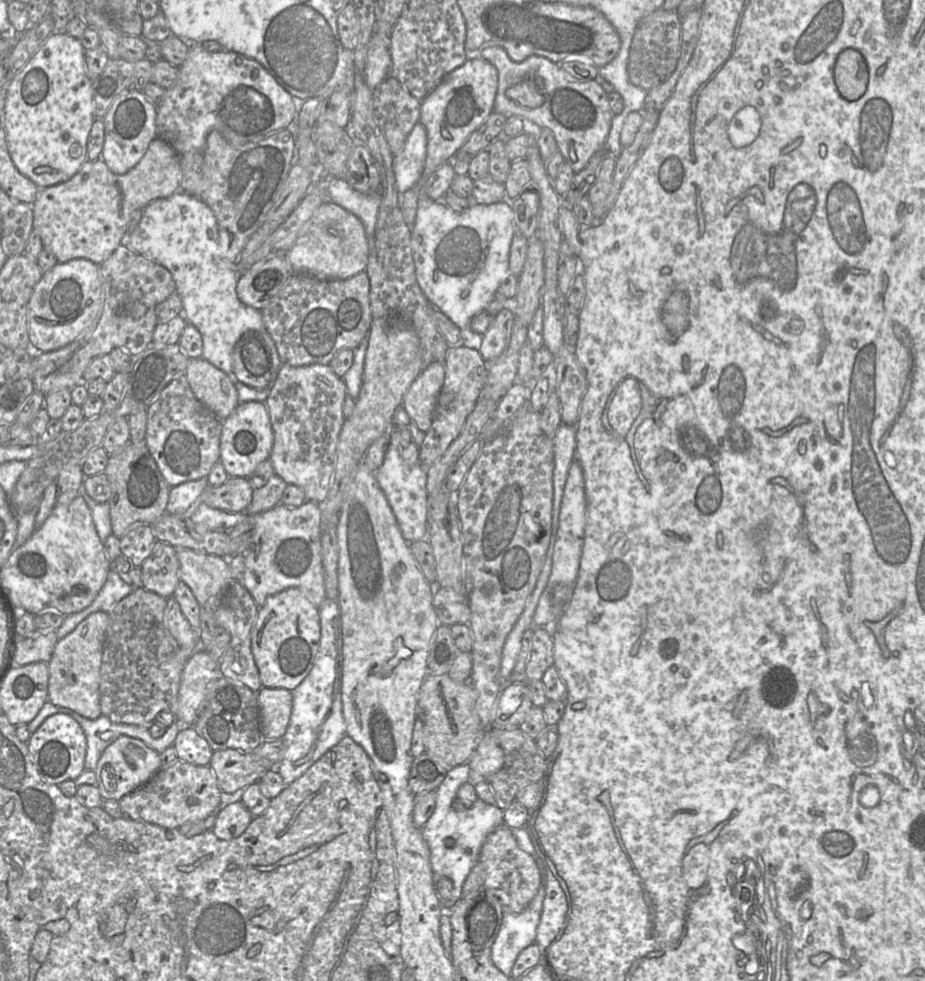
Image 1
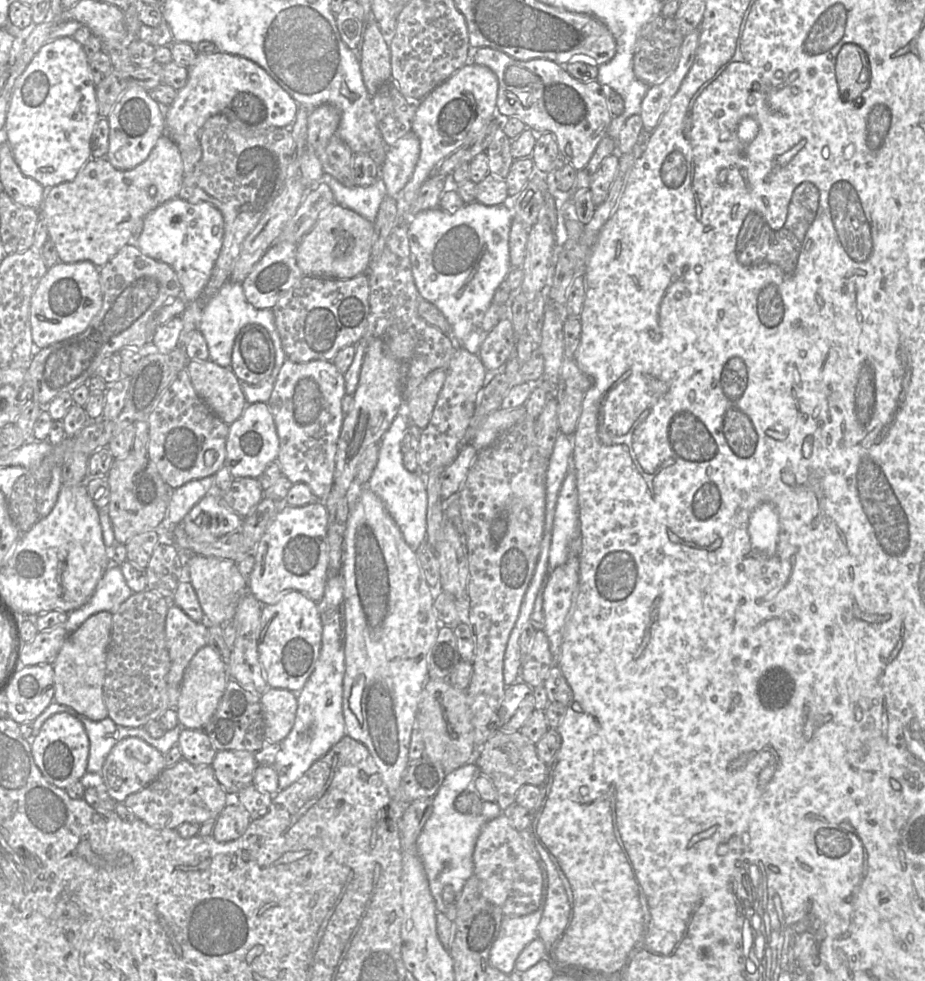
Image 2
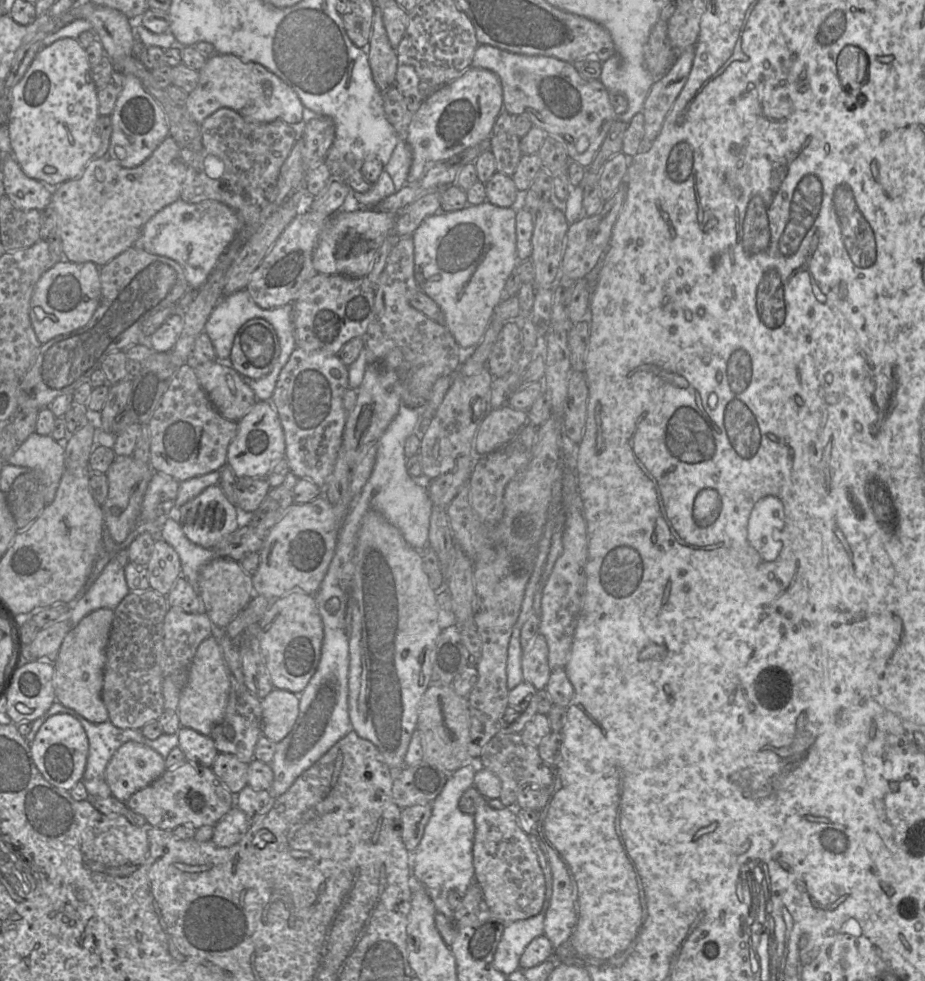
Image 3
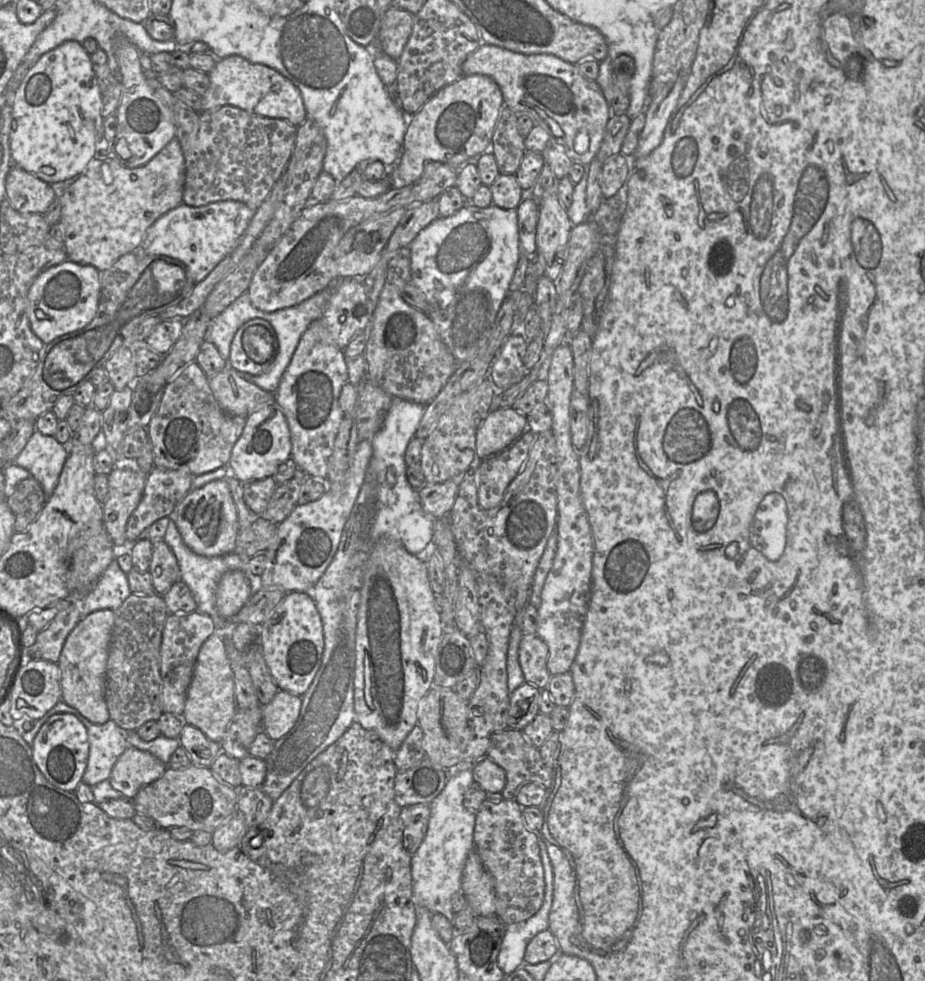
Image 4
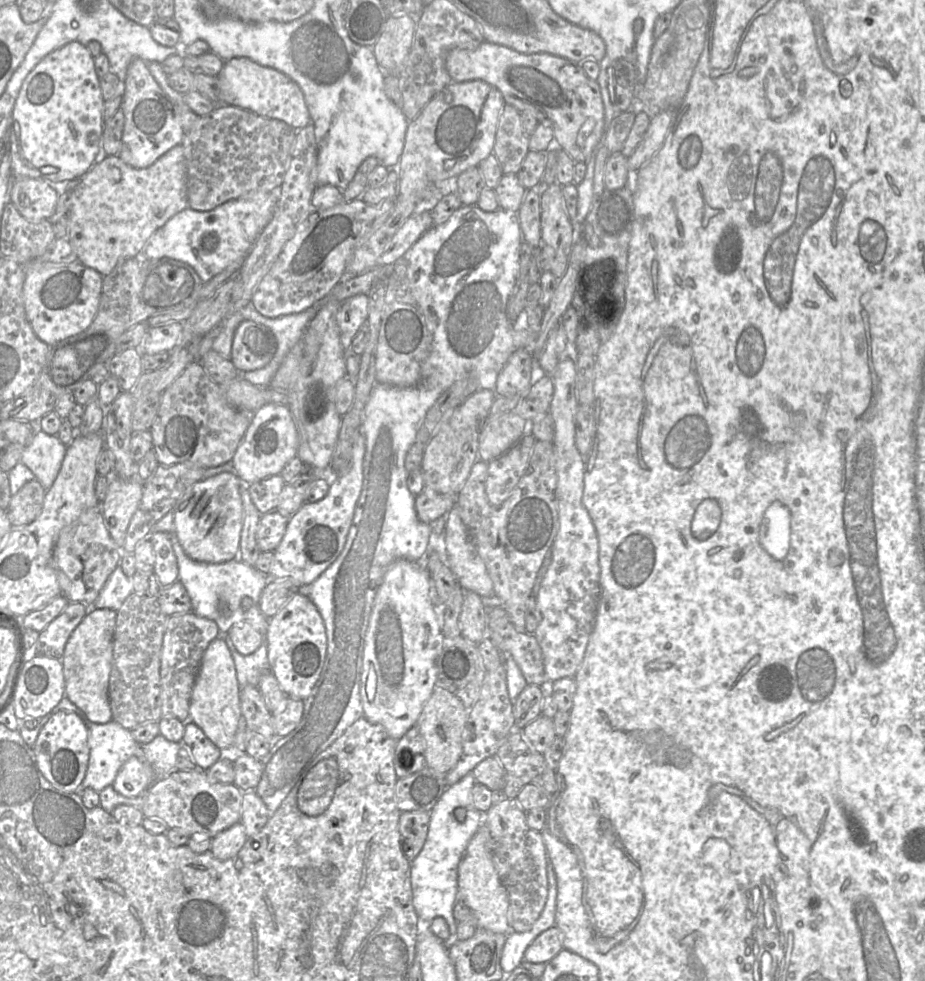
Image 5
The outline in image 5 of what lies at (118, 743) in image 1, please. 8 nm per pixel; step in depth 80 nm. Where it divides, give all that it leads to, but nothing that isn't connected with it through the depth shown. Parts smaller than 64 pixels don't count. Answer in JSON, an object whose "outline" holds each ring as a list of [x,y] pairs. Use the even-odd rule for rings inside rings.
{"outline":[[[131,757],[119,770],[112,786],[118,794],[134,798],[145,794],[154,781],[152,767],[143,759]]]}

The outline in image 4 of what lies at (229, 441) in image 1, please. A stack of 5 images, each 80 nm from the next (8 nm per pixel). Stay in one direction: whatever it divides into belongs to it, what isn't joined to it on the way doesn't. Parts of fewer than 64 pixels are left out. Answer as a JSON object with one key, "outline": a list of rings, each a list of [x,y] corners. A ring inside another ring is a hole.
{"outline":[[[275,403],[259,408],[246,417],[241,436],[233,446],[228,465],[240,482],[273,476],[279,465],[291,458],[291,438],[287,420]]]}

